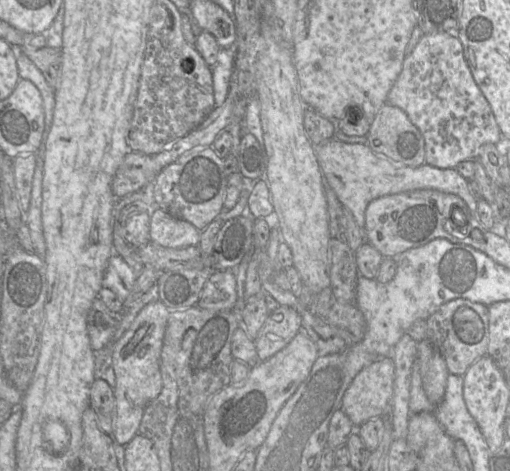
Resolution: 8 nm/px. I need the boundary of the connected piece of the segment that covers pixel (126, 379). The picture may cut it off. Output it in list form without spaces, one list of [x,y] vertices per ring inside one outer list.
[[[160,299],[148,303],[112,348],[111,365],[116,377],[116,385],[113,389],[116,403],[113,438],[121,445],[125,446],[139,433],[145,408],[162,390],[161,350],[169,311]]]

